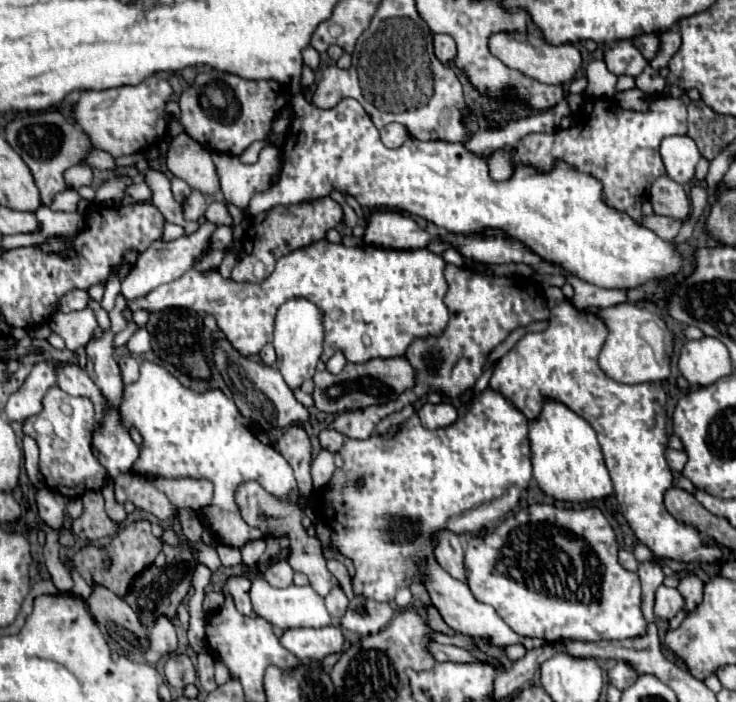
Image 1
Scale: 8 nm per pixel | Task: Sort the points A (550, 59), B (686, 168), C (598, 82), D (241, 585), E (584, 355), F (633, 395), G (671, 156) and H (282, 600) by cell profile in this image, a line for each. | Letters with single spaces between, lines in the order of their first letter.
A
B G
C
D
E F
H

